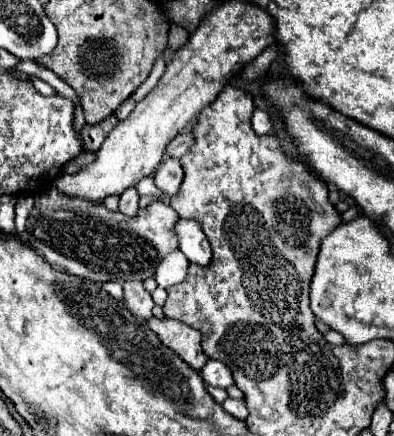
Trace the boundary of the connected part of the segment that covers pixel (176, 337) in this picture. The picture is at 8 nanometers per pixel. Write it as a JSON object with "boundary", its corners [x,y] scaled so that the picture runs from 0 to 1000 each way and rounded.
{"boundary":[[[376,732],[381,755],[406,773],[406,782],[431,796],[452,819],[462,819],[487,846],[508,851],[518,842],[518,833],[528,828],[528,819],[513,810],[508,796],[508,778],[513,764],[492,750],[462,745],[462,736],[447,732]]]}

